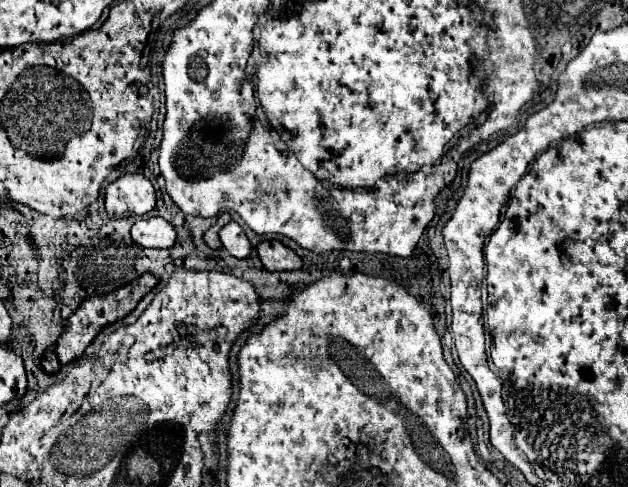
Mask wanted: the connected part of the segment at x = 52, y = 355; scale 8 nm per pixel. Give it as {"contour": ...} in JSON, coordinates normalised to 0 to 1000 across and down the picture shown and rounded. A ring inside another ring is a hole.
{"contour":[[[76,719],[76,723],[70,727],[70,735],[67,735],[67,756],[70,756],[70,764],[76,764],[76,768],[89,768],[89,764],[96,760],[96,739],[89,735],[89,723],[86,723],[86,719]]]}

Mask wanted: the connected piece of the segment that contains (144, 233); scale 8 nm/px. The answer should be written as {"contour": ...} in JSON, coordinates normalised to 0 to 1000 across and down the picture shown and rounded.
{"contour":[[[223,448],[210,464],[210,489],[229,509],[271,509],[280,497],[280,468],[255,448]]]}

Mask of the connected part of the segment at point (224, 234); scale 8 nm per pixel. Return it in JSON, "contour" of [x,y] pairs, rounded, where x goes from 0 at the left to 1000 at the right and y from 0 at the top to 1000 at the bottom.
{"contour":[[[373,452],[363,456],[354,472],[350,472],[350,493],[354,493],[354,505],[376,530],[392,530],[401,513],[398,505],[398,493],[392,489],[392,476],[382,460],[376,460]]]}

